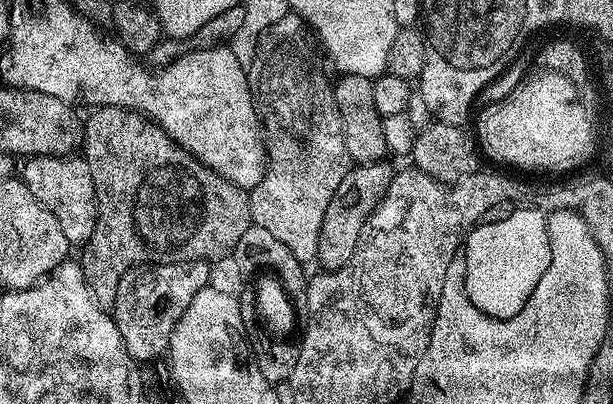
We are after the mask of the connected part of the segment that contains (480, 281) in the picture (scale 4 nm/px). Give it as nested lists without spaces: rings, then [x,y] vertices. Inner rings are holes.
[[[538,207],[518,209],[502,219],[489,221],[476,225],[464,242],[463,294],[483,316],[507,321],[523,309],[548,269],[554,241],[547,214]]]

